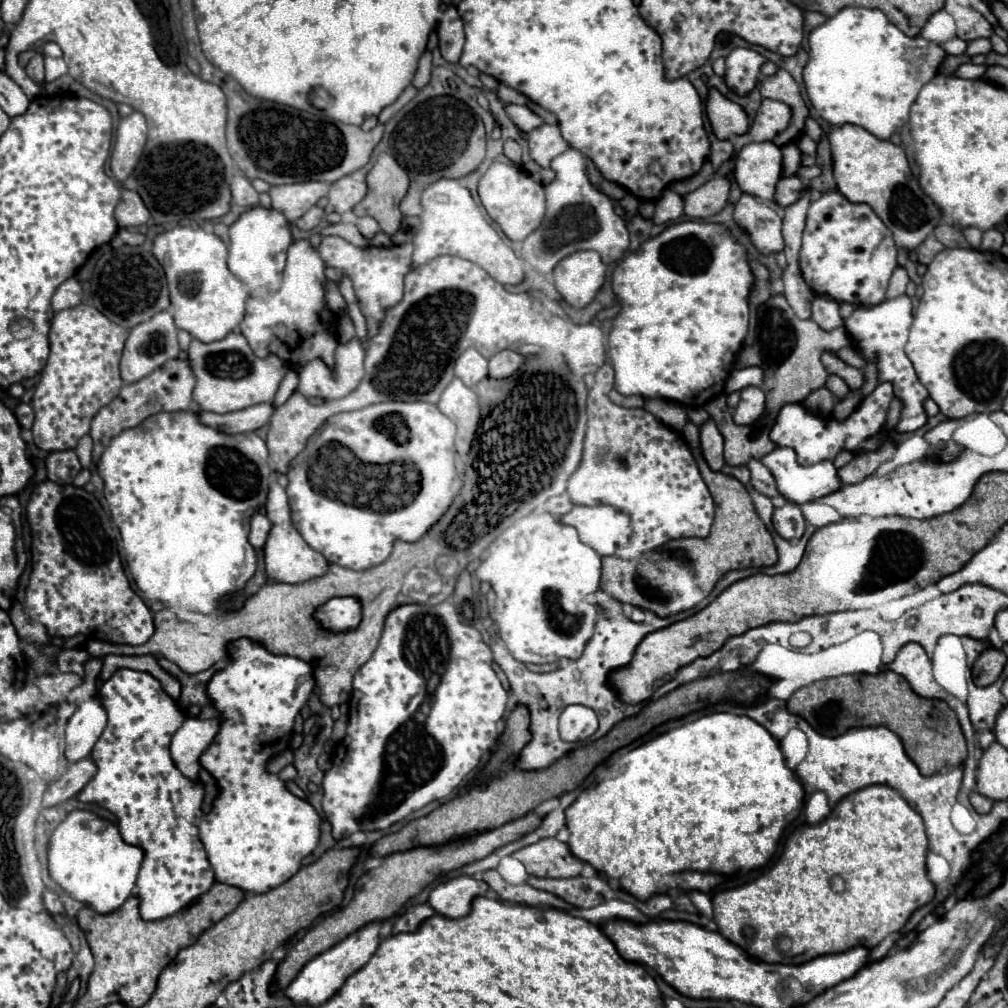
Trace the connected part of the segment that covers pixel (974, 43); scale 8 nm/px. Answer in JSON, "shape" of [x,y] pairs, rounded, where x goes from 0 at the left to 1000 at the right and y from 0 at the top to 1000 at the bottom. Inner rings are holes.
{"shape":[[[971,38],[971,40],[963,40],[959,44],[959,54],[961,56],[967,56],[967,54],[981,54],[983,52],[983,42],[977,40],[977,38]]]}

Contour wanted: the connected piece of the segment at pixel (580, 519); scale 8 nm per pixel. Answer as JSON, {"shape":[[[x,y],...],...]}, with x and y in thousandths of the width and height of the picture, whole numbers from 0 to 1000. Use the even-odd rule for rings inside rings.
{"shape":[[[602,500],[570,502],[559,512],[559,520],[572,524],[578,540],[596,552],[612,552],[626,534],[626,514]]]}

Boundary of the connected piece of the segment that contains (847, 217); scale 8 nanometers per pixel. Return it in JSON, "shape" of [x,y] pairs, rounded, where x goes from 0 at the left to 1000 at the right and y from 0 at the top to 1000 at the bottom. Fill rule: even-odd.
{"shape":[[[820,190],[814,192],[809,200],[805,200],[801,208],[801,224],[797,228],[793,264],[805,288],[820,292],[830,300],[842,300],[848,304],[852,302],[866,304],[878,296],[882,276],[890,266],[890,244],[886,240],[884,228],[872,218],[872,214],[860,202],[846,202],[838,198],[838,194],[832,190]]]}

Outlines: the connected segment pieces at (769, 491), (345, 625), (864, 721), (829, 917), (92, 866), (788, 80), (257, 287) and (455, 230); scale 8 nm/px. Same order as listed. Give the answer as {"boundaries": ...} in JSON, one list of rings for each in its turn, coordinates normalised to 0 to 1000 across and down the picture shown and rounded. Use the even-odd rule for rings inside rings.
{"boundaries":[[[[745,456],[741,460],[741,464],[745,466],[745,480],[751,488],[755,488],[757,492],[763,492],[763,494],[771,494],[775,492],[773,486],[771,486],[771,480],[769,480],[769,474],[767,470],[763,468],[761,462],[757,462],[753,456]]],[[[328,593],[313,607],[313,613],[320,623],[332,627],[346,625],[352,623],[358,615],[358,599],[354,593]]],[[[876,665],[872,669],[846,669],[820,673],[793,683],[783,694],[781,704],[795,710],[816,730],[834,730],[844,722],[878,720],[888,726],[900,750],[916,770],[926,770],[939,760],[951,760],[959,752],[959,738],[947,706],[936,694],[910,690],[896,671]]],[[[866,778],[838,790],[814,817],[787,825],[777,839],[775,851],[763,865],[735,881],[711,885],[707,889],[709,915],[721,933],[757,954],[799,956],[811,948],[840,944],[848,938],[864,942],[898,919],[912,901],[910,893],[924,895],[928,891],[928,879],[920,871],[918,851],[920,829],[914,810],[892,786],[876,778]]],[[[72,804],[57,819],[57,823],[53,825],[53,829],[49,833],[49,865],[51,865],[53,873],[61,881],[64,881],[68,889],[72,889],[78,895],[84,895],[86,899],[90,899],[98,907],[108,907],[110,903],[120,901],[120,897],[132,887],[142,849],[144,849],[142,841],[126,837],[118,829],[118,821],[112,815],[102,813],[100,810],[96,810],[90,804]]],[[[775,67],[775,69],[771,69],[771,73],[757,77],[755,83],[753,83],[753,89],[755,89],[755,95],[757,97],[779,101],[785,107],[785,111],[787,111],[785,121],[783,121],[783,127],[777,129],[767,141],[773,147],[779,145],[779,143],[783,143],[783,141],[789,141],[797,133],[799,119],[803,117],[803,107],[797,101],[795,89],[793,89],[791,81],[787,79],[787,75],[781,69]]],[[[251,204],[241,210],[229,224],[227,224],[227,268],[249,288],[249,292],[261,288],[275,288],[281,276],[285,246],[291,240],[289,236],[289,222],[281,210],[273,206]]],[[[434,179],[420,188],[418,194],[420,212],[418,226],[410,236],[410,262],[418,264],[434,254],[447,252],[475,262],[485,274],[489,274],[497,282],[517,282],[521,276],[519,264],[511,250],[497,238],[491,226],[479,216],[465,188],[455,183],[455,179]]]]}

